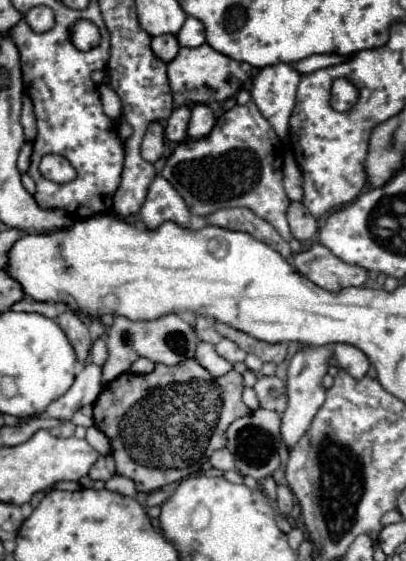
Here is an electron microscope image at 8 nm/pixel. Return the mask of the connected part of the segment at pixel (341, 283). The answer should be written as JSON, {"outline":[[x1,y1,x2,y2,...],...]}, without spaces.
{"outline":[[314,243,310,249,300,251,294,257,294,267,326,291,340,291,352,285,358,287,368,279,368,271,364,267,344,263,320,243]]}

